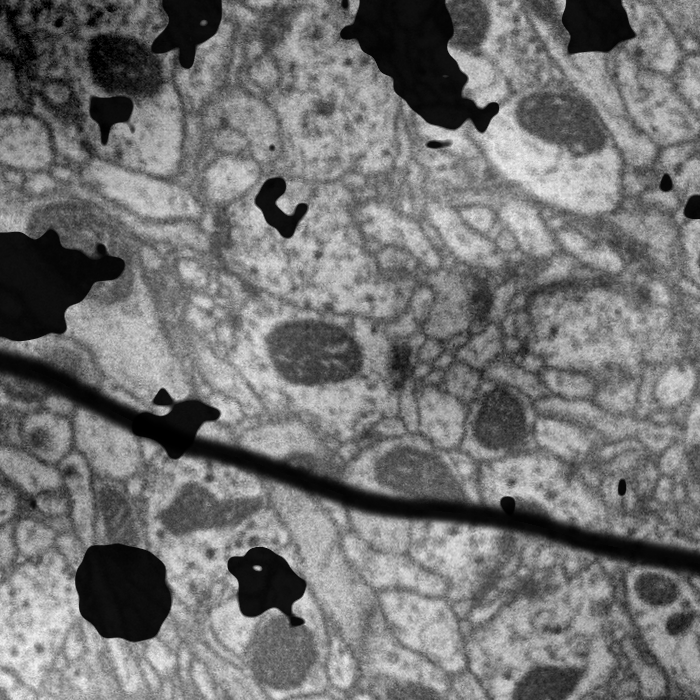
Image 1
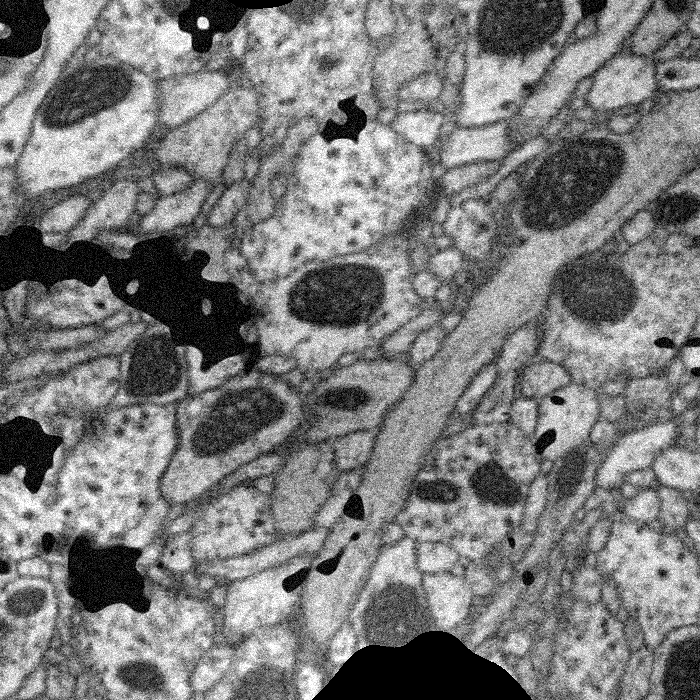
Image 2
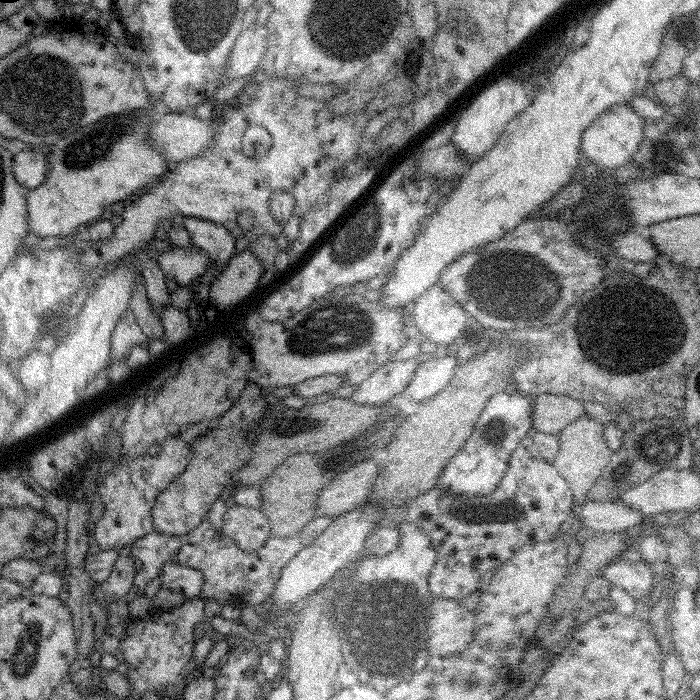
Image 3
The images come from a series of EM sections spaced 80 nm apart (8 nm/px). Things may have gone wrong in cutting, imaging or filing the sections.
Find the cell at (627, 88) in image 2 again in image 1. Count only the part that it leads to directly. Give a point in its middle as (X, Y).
(19, 140)

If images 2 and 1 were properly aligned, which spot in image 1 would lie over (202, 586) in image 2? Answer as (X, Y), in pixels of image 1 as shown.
(480, 602)

